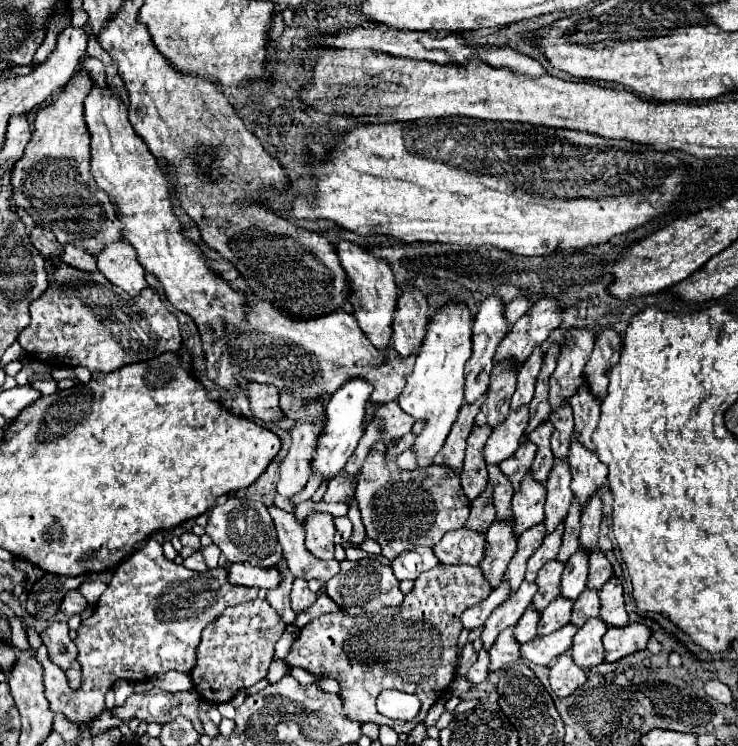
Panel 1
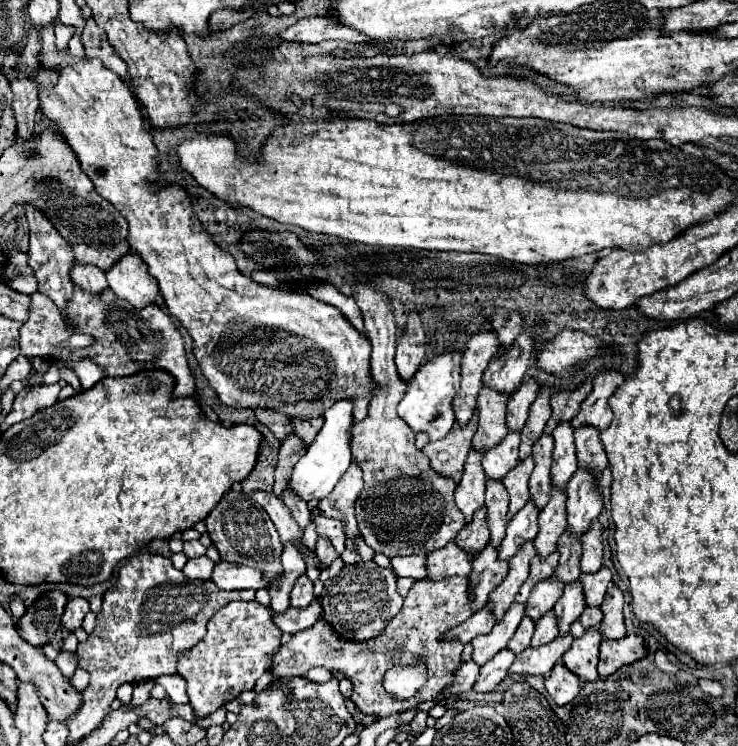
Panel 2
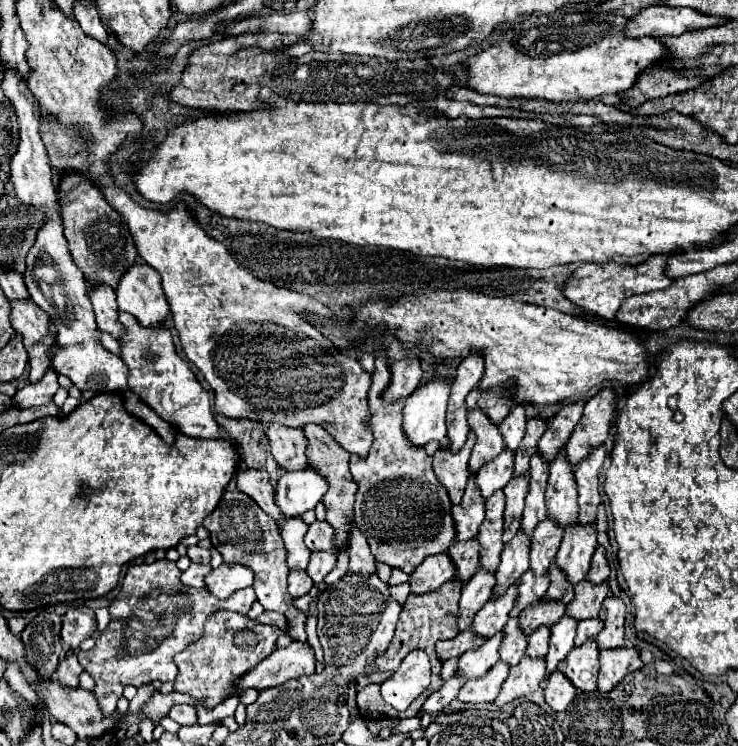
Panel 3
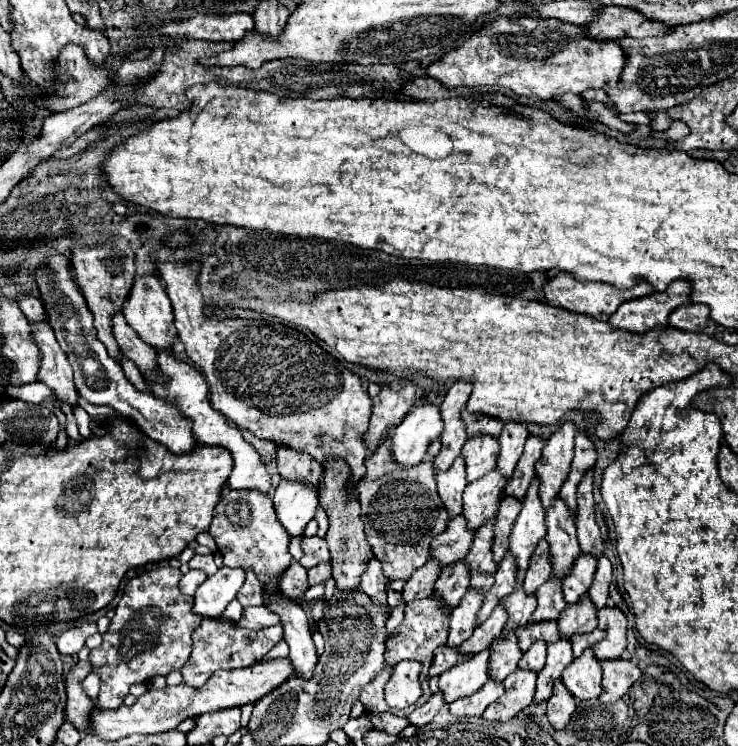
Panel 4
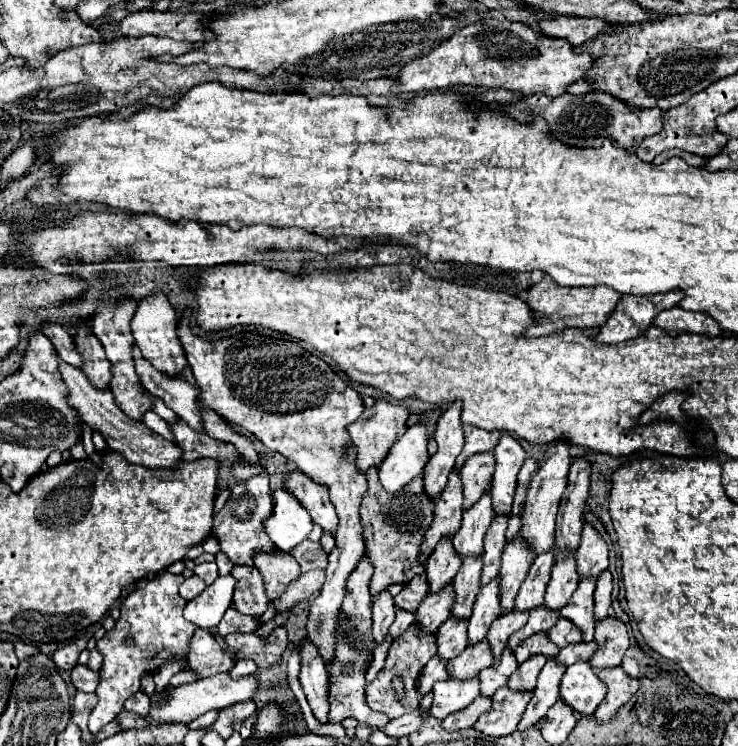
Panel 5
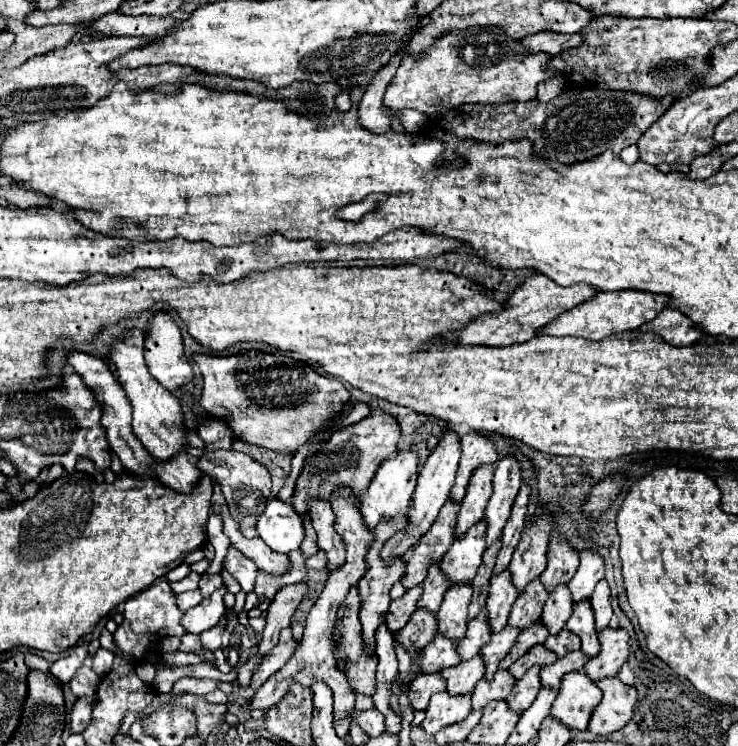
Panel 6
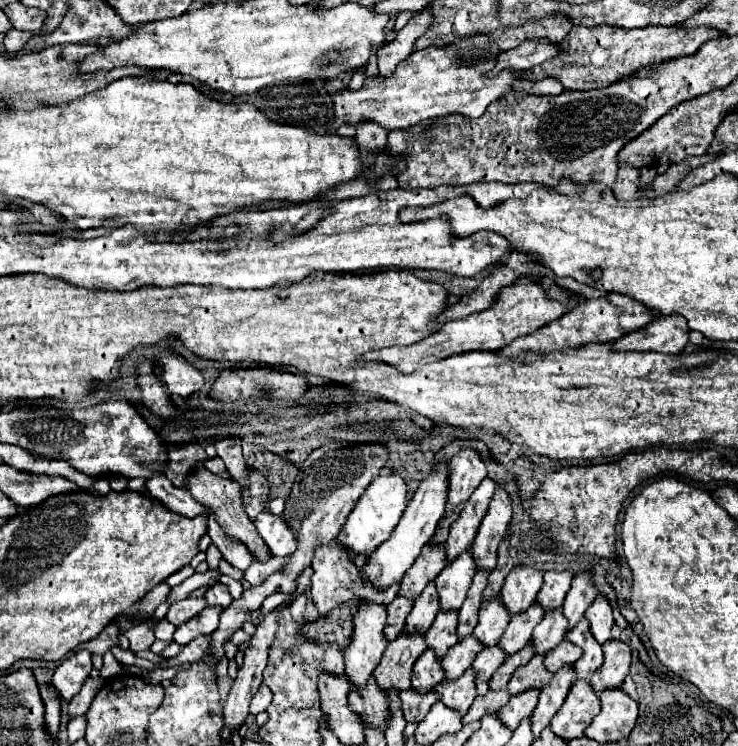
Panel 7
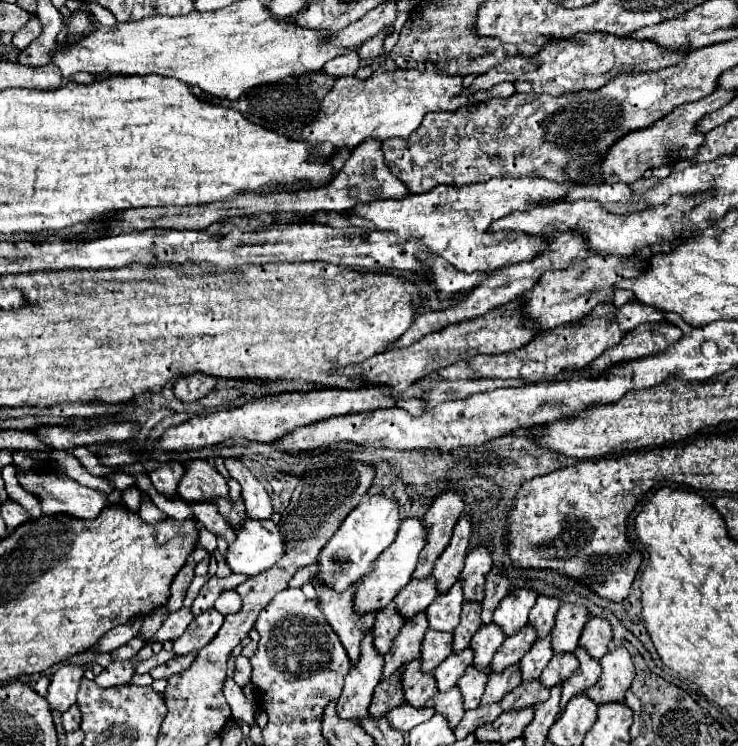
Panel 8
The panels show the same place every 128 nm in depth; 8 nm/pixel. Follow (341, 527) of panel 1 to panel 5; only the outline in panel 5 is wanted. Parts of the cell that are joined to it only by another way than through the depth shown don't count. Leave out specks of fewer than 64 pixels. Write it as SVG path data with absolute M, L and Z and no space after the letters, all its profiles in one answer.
M304 540L302 544L298 544L292 550L292 556L300 564L302 572L310 572L310 570L316 570L316 568L324 570L326 564L328 564L328 556L324 554L322 546L316 544L316 542L310 542L310 540Z

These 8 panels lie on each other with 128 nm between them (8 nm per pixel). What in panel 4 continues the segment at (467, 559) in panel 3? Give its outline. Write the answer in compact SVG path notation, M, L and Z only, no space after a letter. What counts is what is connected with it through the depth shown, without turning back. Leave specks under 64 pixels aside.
M464 562L446 566L436 584L434 584L434 596L438 596L440 600L444 600L446 608L456 608L460 598L468 592L470 586L470 572L468 566Z

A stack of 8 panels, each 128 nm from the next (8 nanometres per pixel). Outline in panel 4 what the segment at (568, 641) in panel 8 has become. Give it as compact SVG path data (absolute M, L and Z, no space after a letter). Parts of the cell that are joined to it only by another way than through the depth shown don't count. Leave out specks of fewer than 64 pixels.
M592 470L582 478L578 486L578 516L576 516L576 532L582 554L602 556L604 540L600 538L600 530L594 518L594 498L592 498Z

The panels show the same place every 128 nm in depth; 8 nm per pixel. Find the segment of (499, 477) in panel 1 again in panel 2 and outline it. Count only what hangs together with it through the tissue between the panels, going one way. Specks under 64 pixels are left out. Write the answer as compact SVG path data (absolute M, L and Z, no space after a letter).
M488 480L486 484L486 516L488 516L488 528L490 528L490 544L498 548L502 542L502 536L506 532L506 512L508 512L508 496L506 488L498 480Z

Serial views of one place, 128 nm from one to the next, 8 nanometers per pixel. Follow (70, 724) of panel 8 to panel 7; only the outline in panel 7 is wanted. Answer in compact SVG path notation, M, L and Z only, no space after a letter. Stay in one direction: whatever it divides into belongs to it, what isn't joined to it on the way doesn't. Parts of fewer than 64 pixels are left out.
M88 678L82 686L82 690L72 698L72 702L68 704L68 718L72 720L74 716L84 716L86 710L90 708L98 688L102 688L102 678Z

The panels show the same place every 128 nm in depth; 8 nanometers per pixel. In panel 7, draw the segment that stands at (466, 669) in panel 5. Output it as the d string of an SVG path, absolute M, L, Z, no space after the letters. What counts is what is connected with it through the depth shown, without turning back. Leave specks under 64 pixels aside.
M468 668L468 670L466 670L460 678L456 678L456 680L450 680L450 682L448 682L448 680L442 680L442 682L438 684L436 692L442 694L442 702L444 702L448 708L456 710L458 714L464 714L464 712L470 708L472 700L476 698L476 684L474 684L474 680L476 680L474 670Z

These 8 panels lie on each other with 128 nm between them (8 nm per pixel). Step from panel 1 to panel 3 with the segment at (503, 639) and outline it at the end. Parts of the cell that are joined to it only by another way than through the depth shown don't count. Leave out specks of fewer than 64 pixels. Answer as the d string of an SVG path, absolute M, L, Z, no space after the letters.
M498 662L484 678L480 680L470 680L460 688L458 700L460 702L470 702L470 704L484 704L484 702L494 702L504 680L508 676L508 664Z

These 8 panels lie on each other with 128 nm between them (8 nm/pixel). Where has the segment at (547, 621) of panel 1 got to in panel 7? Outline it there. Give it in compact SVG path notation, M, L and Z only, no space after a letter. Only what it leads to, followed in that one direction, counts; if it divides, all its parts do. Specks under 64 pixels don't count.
M526 690L518 696L512 696L510 702L498 710L498 718L502 720L502 724L506 724L506 728L516 730L524 718L532 716L536 704L538 704L538 690Z

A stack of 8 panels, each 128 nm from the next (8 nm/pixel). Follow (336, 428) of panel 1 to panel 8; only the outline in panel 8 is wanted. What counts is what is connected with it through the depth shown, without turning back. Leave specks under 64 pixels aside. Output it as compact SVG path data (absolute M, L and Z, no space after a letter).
M250 520L236 528L236 540L224 558L234 574L256 576L284 556L284 542L272 520Z

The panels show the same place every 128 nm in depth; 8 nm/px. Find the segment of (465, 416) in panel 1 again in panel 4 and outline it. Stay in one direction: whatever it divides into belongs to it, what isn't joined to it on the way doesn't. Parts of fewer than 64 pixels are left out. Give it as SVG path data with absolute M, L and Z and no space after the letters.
M458 458L454 460L448 472L438 472L436 482L438 482L438 494L442 500L442 506L448 512L448 520L452 520L454 516L460 516L462 514L462 492L466 488L464 460Z

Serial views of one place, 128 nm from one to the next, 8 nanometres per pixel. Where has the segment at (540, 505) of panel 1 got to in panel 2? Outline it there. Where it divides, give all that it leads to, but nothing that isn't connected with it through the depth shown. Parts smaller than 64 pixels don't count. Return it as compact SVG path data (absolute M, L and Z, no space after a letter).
M528 502L518 512L518 516L514 516L508 522L506 536L502 540L498 554L502 556L502 560L510 560L514 552L518 552L518 548L522 548L526 540L534 540L536 534L538 534L538 508L532 502Z

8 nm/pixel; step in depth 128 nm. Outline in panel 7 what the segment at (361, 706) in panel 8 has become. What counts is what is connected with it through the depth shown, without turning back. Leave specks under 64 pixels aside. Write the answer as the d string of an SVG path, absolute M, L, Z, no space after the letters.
M362 604L354 616L354 632L350 644L344 648L346 678L352 690L360 690L368 684L382 652L386 650L386 638L382 634L386 624L386 608L378 604Z

